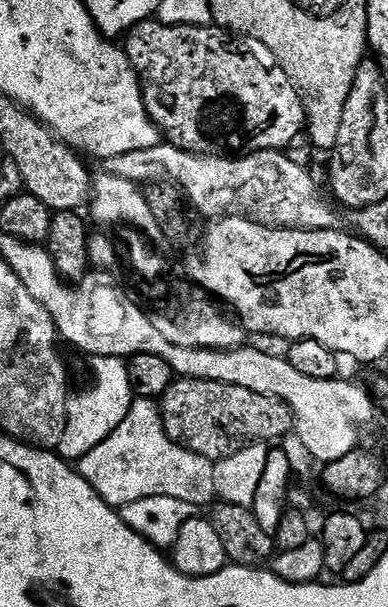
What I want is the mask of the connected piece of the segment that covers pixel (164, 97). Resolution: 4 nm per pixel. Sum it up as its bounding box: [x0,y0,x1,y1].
[124,19,306,157]

